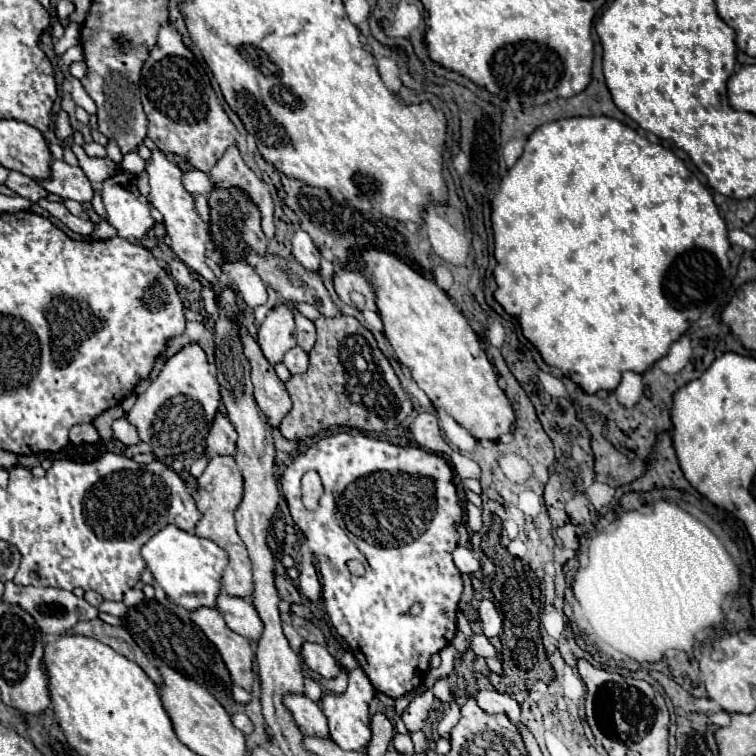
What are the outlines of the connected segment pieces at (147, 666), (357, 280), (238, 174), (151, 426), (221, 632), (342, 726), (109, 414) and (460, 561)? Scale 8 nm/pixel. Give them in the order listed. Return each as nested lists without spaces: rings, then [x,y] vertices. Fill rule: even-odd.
[[[92,619],[92,621],[80,621],[80,623],[76,623],[74,625],[74,633],[86,635],[86,637],[94,637],[94,639],[102,641],[104,645],[112,647],[116,653],[120,653],[126,659],[130,659],[136,665],[140,665],[144,669],[144,673],[156,685],[162,685],[162,679],[160,679],[158,669],[148,661],[148,657],[144,655],[144,651],[136,645],[136,641],[130,637],[130,633],[126,629],[106,625],[102,619]]]
[[[340,269],[334,273],[332,277],[332,285],[338,293],[338,297],[352,307],[358,307],[358,303],[354,301],[356,295],[364,297],[364,307],[362,309],[372,309],[376,311],[376,303],[374,303],[374,291],[372,285],[368,283],[368,279],[354,269]]]
[[[236,145],[224,153],[224,157],[214,165],[214,169],[208,173],[212,185],[216,189],[240,189],[246,193],[246,197],[258,207],[262,215],[262,229],[268,239],[274,237],[274,203],[272,197],[262,183],[260,177],[254,175],[254,171],[242,161],[240,151]]]
[[[186,345],[180,353],[166,361],[160,375],[142,395],[138,395],[126,419],[138,429],[140,441],[148,443],[158,459],[164,459],[186,453],[200,445],[206,439],[206,427],[210,429],[218,407],[220,387],[208,369],[204,351],[198,345]]]
[[[200,607],[190,611],[190,619],[202,629],[208,641],[214,643],[218,653],[224,659],[224,665],[230,671],[230,677],[236,685],[242,685],[246,691],[252,687],[252,659],[254,653],[246,637],[230,631],[224,623],[220,611],[212,607]]]
[[[358,667],[356,671],[352,671],[352,681],[348,683],[348,691],[344,691],[342,695],[336,695],[336,693],[326,693],[320,701],[320,707],[322,707],[322,713],[326,715],[328,719],[328,727],[330,727],[330,739],[334,743],[338,743],[344,751],[362,751],[370,737],[372,737],[372,731],[370,731],[370,717],[368,717],[368,705],[374,697],[374,687],[372,683],[368,681],[368,677],[364,675],[364,671]]]
[[[112,407],[112,409],[104,411],[102,415],[98,415],[98,417],[92,421],[92,423],[94,423],[94,427],[98,429],[98,433],[100,433],[102,441],[110,441],[110,439],[112,439],[112,421],[120,419],[122,415],[124,415],[122,407]]]
[[[456,547],[452,557],[460,573],[476,573],[480,569],[480,561],[472,557],[472,551],[468,547]]]

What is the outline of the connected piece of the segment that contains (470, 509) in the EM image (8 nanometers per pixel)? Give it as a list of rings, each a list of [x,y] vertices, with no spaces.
[[[466,503],[466,523],[472,531],[480,531],[480,509],[472,503]]]

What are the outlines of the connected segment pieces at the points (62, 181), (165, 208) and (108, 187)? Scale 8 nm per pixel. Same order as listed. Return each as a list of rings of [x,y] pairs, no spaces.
[[[52,161],[50,177],[38,181],[50,193],[60,197],[68,197],[74,201],[90,201],[92,199],[92,185],[88,177],[82,173],[80,167],[70,167],[64,161]]]
[[[156,149],[156,151],[152,151],[152,159],[146,163],[146,173],[150,177],[150,201],[162,213],[162,217],[164,217],[164,227],[166,227],[170,239],[172,239],[172,245],[170,245],[172,251],[188,267],[196,269],[204,279],[208,279],[212,285],[216,285],[218,279],[210,271],[210,267],[206,265],[208,231],[206,231],[206,225],[202,223],[202,219],[198,217],[198,213],[194,211],[192,195],[182,187],[182,175],[184,175],[184,171],[178,165],[170,163],[160,149]]]
[[[124,171],[108,177],[102,183],[106,221],[116,227],[122,239],[142,239],[154,227],[154,219],[150,217],[146,199],[134,189],[134,175]]]

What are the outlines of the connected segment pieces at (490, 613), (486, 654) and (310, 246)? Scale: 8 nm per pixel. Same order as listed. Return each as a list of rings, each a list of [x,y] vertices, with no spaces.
[[[482,599],[478,613],[480,613],[482,633],[488,639],[502,635],[502,617],[498,615],[498,611],[496,611],[496,607],[494,607],[494,603],[490,599]]]
[[[472,635],[470,639],[468,639],[468,643],[470,643],[470,649],[476,653],[476,655],[480,655],[480,657],[484,657],[484,659],[494,659],[496,657],[496,649],[490,645],[490,641],[484,637],[484,635]]]
[[[296,231],[292,237],[290,237],[290,243],[292,243],[292,255],[296,261],[300,261],[306,269],[310,271],[316,271],[320,261],[318,261],[318,249],[316,245],[312,243],[312,239],[308,237],[308,233],[304,231]]]

